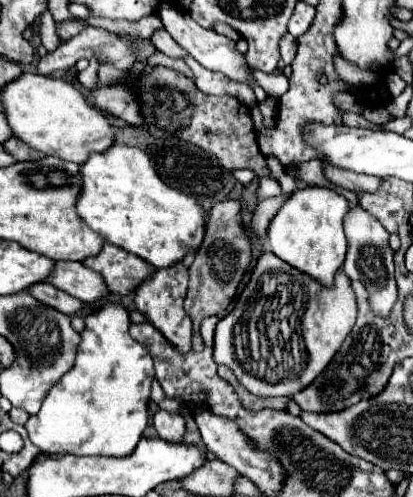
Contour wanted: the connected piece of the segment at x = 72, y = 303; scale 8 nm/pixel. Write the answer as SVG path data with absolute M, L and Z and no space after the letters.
M51 283L31 285L31 287L29 287L29 293L31 293L33 297L37 297L39 301L43 301L45 305L49 305L49 307L53 307L53 309L57 309L57 311L69 315L69 317L77 315L77 313L85 307L83 301L79 301L79 299L67 295L65 291L53 287Z

